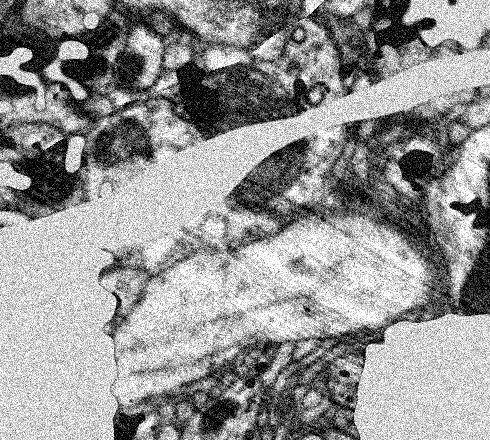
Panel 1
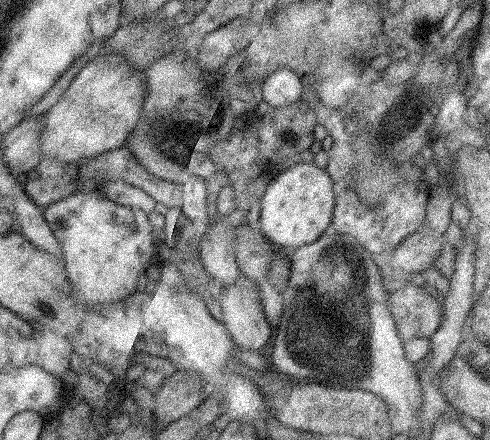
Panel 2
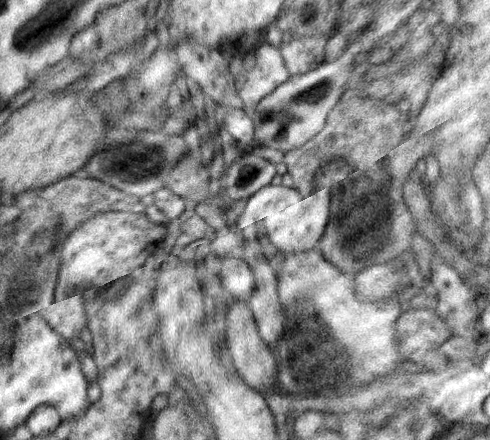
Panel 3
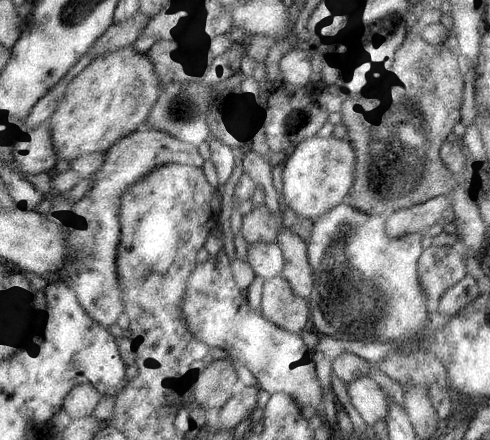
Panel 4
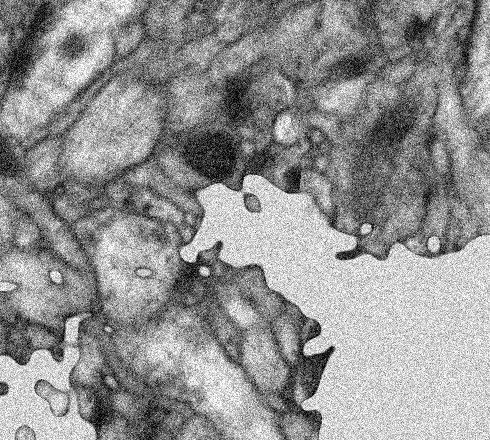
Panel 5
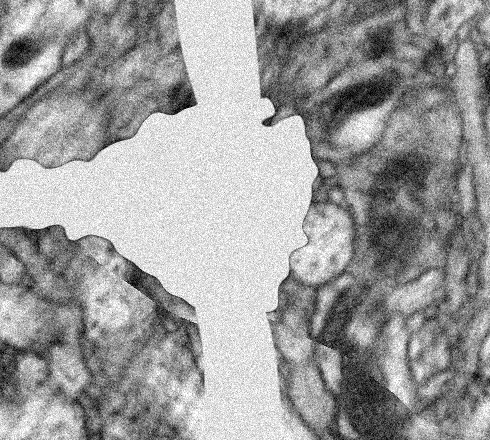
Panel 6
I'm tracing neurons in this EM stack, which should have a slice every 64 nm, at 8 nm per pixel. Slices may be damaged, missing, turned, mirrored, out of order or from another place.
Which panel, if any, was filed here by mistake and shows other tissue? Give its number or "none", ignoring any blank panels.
1

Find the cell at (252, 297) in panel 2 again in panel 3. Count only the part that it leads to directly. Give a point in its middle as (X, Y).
(250, 357)

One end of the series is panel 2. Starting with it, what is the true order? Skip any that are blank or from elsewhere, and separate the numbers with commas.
2, 5, 6, 4, 3

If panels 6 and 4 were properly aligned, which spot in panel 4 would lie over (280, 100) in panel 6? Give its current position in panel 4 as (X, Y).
(290, 41)

